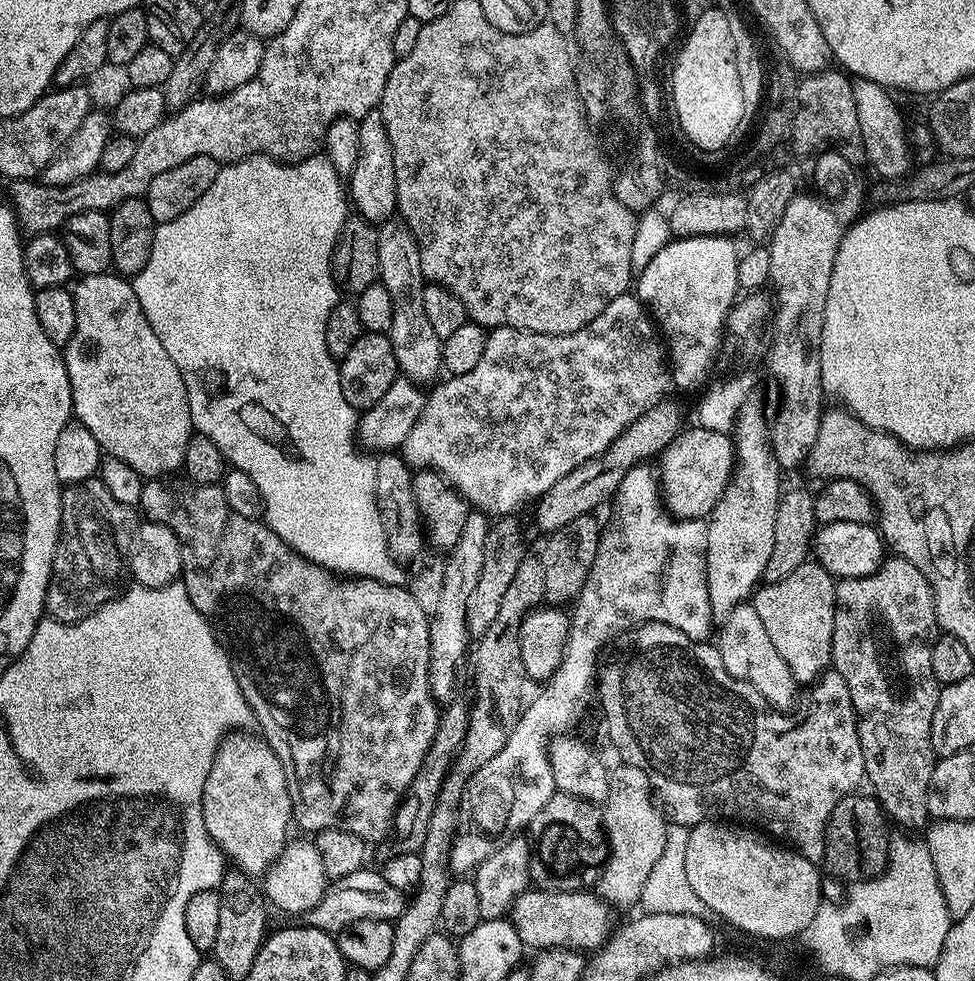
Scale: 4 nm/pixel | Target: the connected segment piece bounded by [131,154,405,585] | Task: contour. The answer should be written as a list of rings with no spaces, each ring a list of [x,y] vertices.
[[[320,154],[299,162],[277,162],[269,160],[267,156],[249,156],[247,160],[225,163],[218,178],[214,178],[214,183],[210,185],[210,190],[206,190],[206,194],[202,194],[202,198],[198,198],[198,202],[194,202],[186,214],[178,214],[178,218],[170,222],[155,225],[150,258],[131,281],[131,286],[138,294],[138,302],[154,334],[158,334],[162,346],[166,346],[166,354],[170,354],[174,366],[178,366],[186,382],[193,429],[199,435],[210,438],[210,442],[214,442],[214,446],[218,446],[224,455],[225,461],[235,471],[248,475],[250,482],[254,482],[260,491],[263,519],[274,530],[274,534],[278,534],[278,538],[282,538],[282,542],[286,542],[298,554],[331,572],[347,574],[352,578],[367,576],[383,584],[403,585],[405,569],[388,555],[388,543],[376,505],[376,461],[371,455],[362,456],[356,452],[358,446],[354,435],[358,430],[358,412],[350,406],[350,402],[346,402],[340,382],[340,365],[330,350],[326,350],[326,318],[330,318],[330,310],[334,310],[338,302],[336,279],[332,277],[332,251],[350,215],[350,200],[345,185],[343,188],[340,184],[343,184],[342,177],[336,173],[334,166],[330,166],[328,159]]]

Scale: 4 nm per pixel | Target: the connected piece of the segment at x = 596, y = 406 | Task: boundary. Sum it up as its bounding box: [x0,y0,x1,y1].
[402,294,670,518]

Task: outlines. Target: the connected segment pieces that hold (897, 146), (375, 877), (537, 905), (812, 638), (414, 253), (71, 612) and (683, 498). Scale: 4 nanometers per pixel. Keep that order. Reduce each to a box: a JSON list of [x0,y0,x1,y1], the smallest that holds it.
[[852,78,913,180],[306,870,405,934],[510,886,610,950],[750,562,837,686],[377,220,442,386],[44,478,138,624],[658,426,734,520]]

